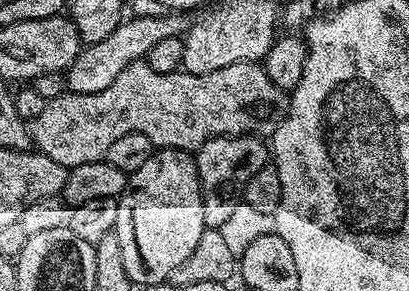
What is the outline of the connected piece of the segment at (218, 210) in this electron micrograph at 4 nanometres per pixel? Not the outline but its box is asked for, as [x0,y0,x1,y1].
[196,133,271,229]

